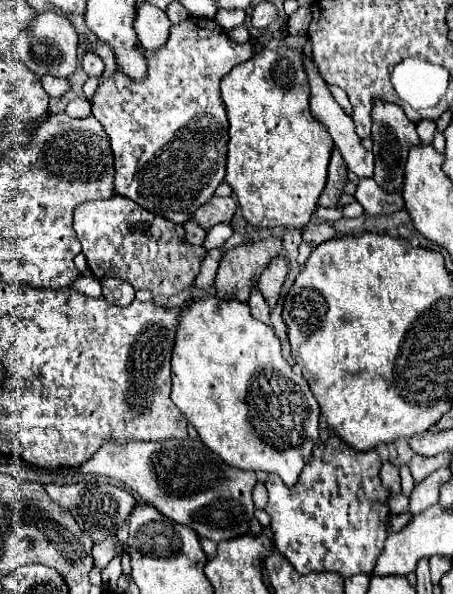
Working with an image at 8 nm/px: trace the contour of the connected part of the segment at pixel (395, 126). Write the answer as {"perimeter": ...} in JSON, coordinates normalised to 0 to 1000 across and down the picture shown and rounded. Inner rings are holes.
{"perimeter":[[[832,172],[819,195],[823,195],[823,259],[828,259],[823,303],[859,327],[885,323],[890,320],[898,256],[916,242],[929,242],[929,236],[916,222],[916,209],[898,202],[890,182],[881,182],[876,175],[859,175],[859,172]]]}

